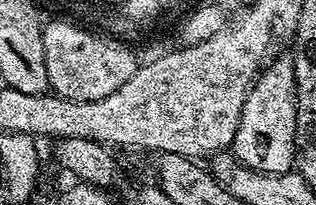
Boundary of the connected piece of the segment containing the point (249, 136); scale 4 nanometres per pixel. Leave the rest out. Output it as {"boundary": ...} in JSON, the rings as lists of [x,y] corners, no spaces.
{"boundary":[[[288,57],[274,59],[261,70],[256,76],[256,82],[248,90],[230,148],[236,160],[263,175],[285,175],[293,170],[297,153],[296,82],[292,60]]]}

